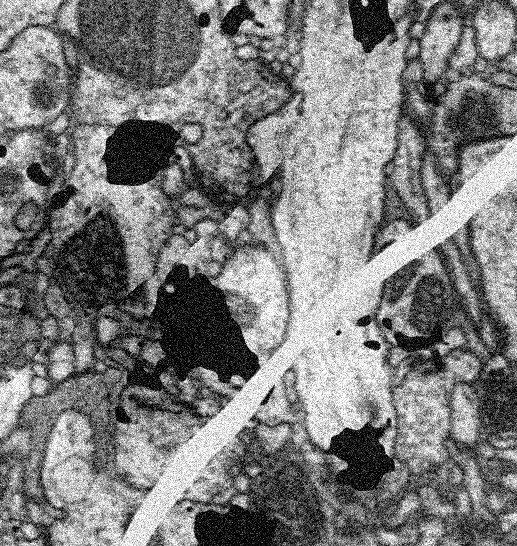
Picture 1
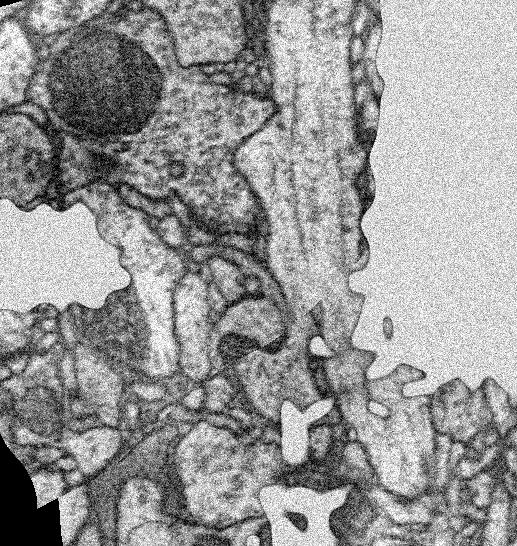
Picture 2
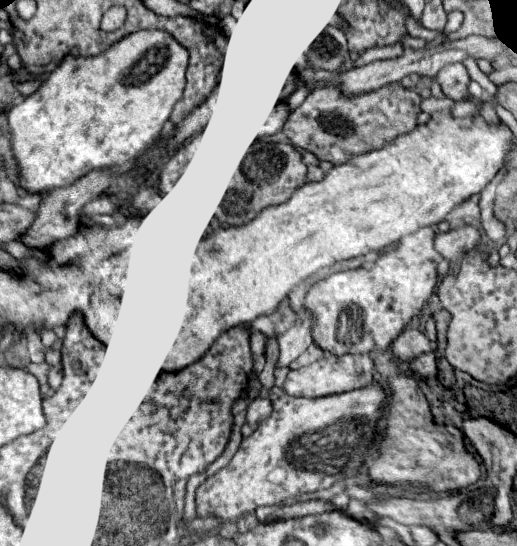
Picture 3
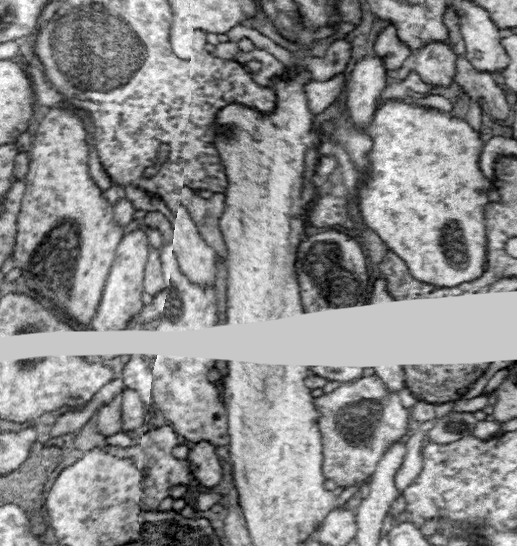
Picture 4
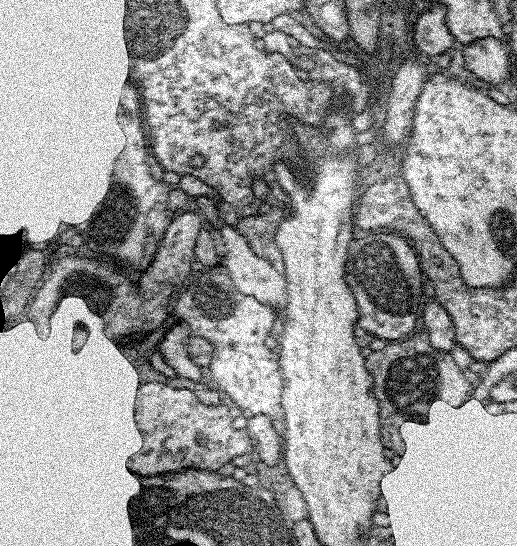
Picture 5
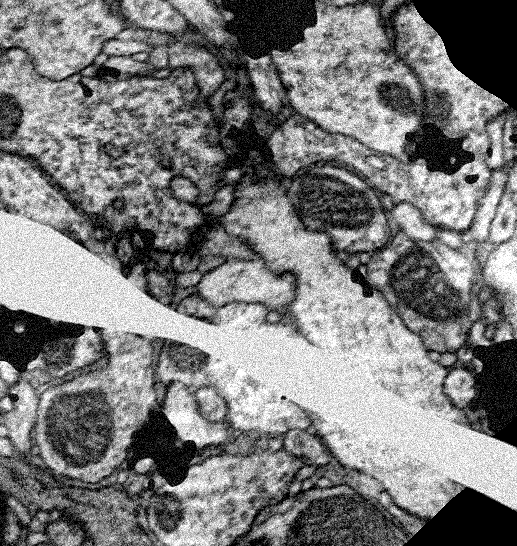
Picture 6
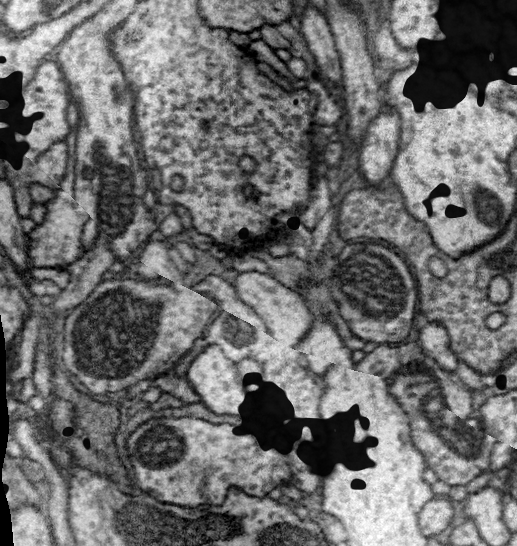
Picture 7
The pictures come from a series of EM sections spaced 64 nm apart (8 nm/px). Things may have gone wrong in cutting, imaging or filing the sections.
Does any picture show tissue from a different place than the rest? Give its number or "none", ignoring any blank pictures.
none

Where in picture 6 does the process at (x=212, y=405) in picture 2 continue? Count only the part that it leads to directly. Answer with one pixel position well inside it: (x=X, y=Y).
(x=209, y=402)

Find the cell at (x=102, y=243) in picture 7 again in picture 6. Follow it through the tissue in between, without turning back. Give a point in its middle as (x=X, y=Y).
(x=19, y=419)

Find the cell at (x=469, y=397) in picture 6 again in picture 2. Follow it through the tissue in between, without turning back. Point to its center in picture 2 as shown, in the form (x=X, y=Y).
(x=483, y=484)

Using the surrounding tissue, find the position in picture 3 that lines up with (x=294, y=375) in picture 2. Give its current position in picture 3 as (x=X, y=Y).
(x=385, y=281)

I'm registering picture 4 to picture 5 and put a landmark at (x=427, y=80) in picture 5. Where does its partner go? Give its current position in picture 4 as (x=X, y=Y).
(x=379, y=92)

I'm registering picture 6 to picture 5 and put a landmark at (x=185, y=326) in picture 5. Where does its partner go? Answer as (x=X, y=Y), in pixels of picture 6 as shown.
(x=180, y=392)

